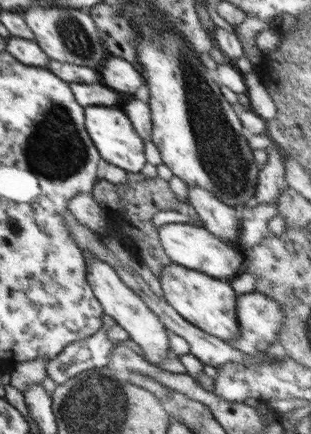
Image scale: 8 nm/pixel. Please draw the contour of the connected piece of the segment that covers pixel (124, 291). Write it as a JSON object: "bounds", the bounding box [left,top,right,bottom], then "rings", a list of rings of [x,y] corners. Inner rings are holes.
{"bounds":[86,260,172,363],"rings":[[[93,260],[86,264],[86,280],[92,288],[92,292],[100,301],[103,311],[115,320],[127,331],[129,339],[135,341],[145,359],[151,363],[165,363],[172,353],[169,348],[169,338],[167,338],[168,329],[163,322],[159,321],[157,314],[149,309],[149,306],[143,302],[141,296],[132,291],[120,278],[115,269],[107,262],[101,260]]]}

